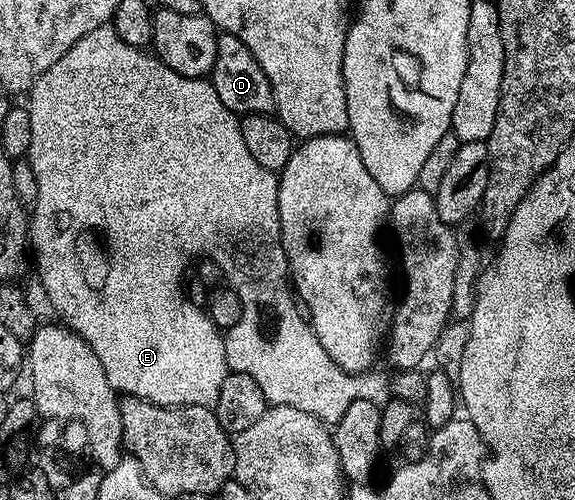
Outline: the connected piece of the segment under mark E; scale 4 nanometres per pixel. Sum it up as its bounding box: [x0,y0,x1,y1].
[27,25,391,425]

